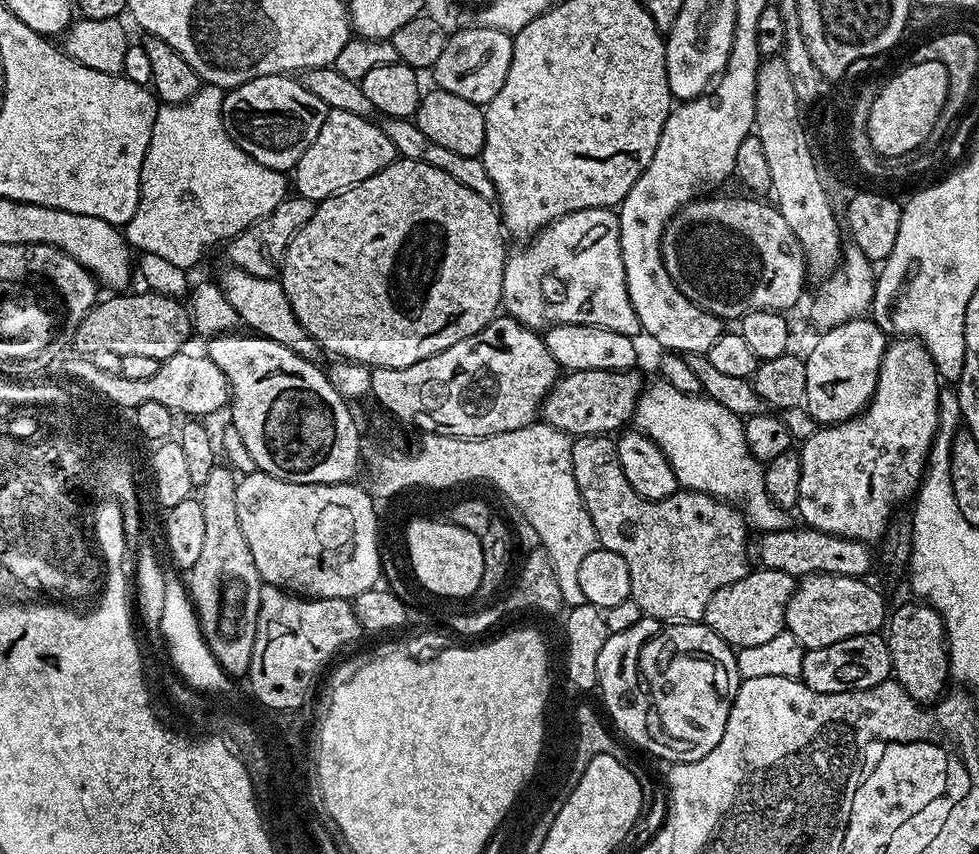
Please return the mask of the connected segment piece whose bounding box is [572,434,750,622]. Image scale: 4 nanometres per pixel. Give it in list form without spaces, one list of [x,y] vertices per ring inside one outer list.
[[[608,434],[575,437],[572,441],[572,465],[574,482],[578,482],[590,522],[594,522],[599,547],[618,554],[622,562],[626,562],[632,583],[630,598],[638,602],[645,617],[665,622],[703,621],[706,602],[710,602],[722,586],[738,582],[738,578],[750,571],[750,525],[739,508],[717,500],[707,492],[678,490],[670,498],[661,500],[642,498],[634,486],[630,486],[624,467],[620,465],[616,440]]]

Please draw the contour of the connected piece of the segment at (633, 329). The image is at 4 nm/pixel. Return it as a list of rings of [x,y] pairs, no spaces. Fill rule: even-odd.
[[[591,208],[572,212],[541,228],[534,239],[525,244],[528,245],[521,252],[509,251],[508,261],[504,263],[502,308],[507,315],[533,330],[541,327],[541,316],[548,320],[549,325],[589,324],[606,330],[618,330],[618,334],[633,338],[641,335],[638,314],[634,314],[634,306],[626,290],[626,270],[622,266],[620,245],[620,217],[613,209]]]

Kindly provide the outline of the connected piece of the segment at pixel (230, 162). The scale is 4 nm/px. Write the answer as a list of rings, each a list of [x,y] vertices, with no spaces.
[[[204,84],[196,96],[184,104],[157,107],[150,146],[142,162],[138,206],[134,218],[122,228],[124,239],[137,253],[156,254],[175,266],[192,270],[207,248],[214,247],[219,240],[227,242],[251,224],[257,224],[289,195],[290,180],[285,173],[262,166],[262,162],[254,162],[254,158],[230,138],[222,122],[225,95],[225,89]]]

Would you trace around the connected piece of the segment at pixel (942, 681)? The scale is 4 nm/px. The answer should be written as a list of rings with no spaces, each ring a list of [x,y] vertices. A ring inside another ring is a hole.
[[[927,602],[911,603],[900,604],[893,612],[891,609],[886,620],[891,675],[903,686],[906,694],[910,694],[912,700],[931,706],[945,695],[949,687],[947,684],[950,684],[944,619]]]

